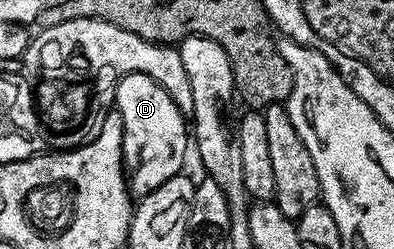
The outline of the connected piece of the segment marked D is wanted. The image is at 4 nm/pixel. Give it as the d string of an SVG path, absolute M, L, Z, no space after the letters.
M134 71L122 76L115 85L115 111L123 122L123 163L129 191L140 198L184 169L181 167L185 164L185 151L191 148L187 117L155 78Z

